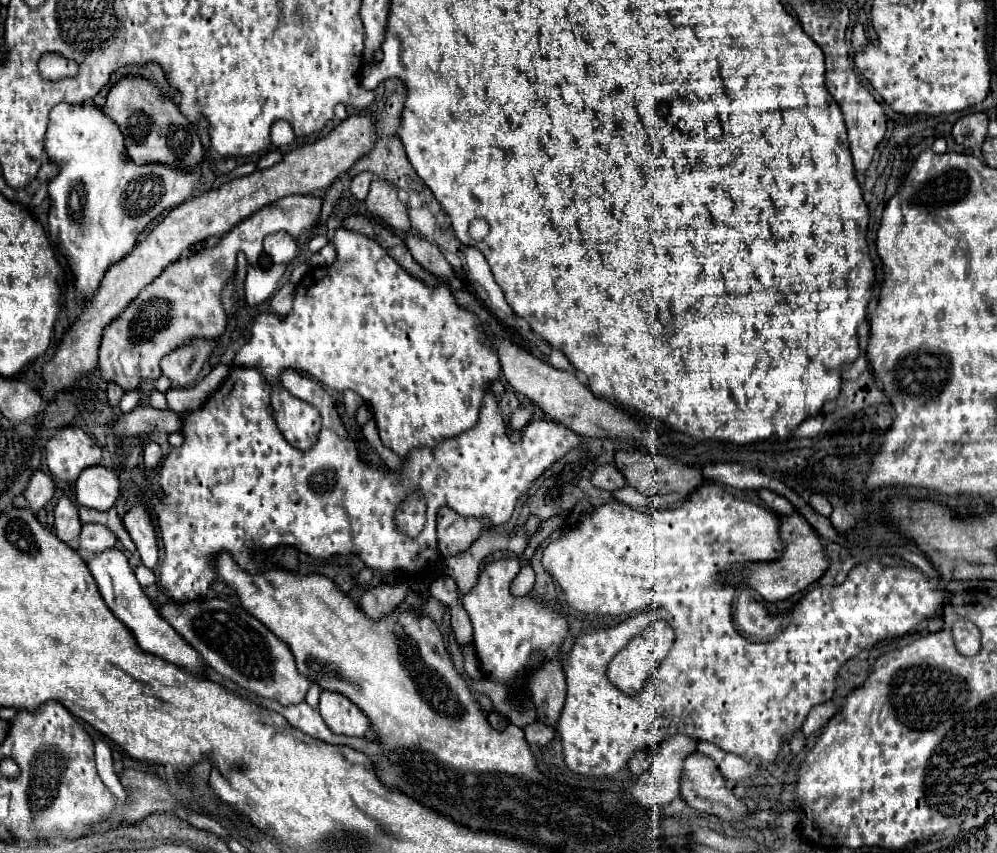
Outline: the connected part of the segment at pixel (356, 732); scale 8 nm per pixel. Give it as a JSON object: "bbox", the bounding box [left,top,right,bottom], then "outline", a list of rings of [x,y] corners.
{"bbox":[319,692,371,736],"outline":[[[321,692],[319,712],[325,724],[335,734],[345,736],[367,736],[371,732],[367,716],[347,698],[337,692]]]}

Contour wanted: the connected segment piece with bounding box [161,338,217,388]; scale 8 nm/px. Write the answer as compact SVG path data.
M193 338L187 344L179 346L179 350L173 350L165 358L161 358L161 370L173 382L173 386L189 386L213 354L215 346L215 340Z

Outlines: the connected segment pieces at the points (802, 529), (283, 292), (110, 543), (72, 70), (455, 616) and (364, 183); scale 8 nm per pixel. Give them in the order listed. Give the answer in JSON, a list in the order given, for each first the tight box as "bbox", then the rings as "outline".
[{"bbox":[745,514,829,602],"outline":[[[791,514],[791,516],[781,518],[781,530],[779,532],[781,532],[781,540],[785,542],[783,556],[775,562],[753,564],[753,566],[749,566],[749,570],[745,570],[749,586],[755,588],[769,602],[785,600],[785,598],[793,596],[795,592],[807,588],[809,584],[819,580],[829,566],[827,556],[825,556],[825,548],[819,540],[817,532],[809,526],[809,522],[801,514]]]},{"bbox":[271,282,295,316],"outline":[[[285,282],[277,294],[271,298],[271,308],[277,316],[287,316],[293,308],[293,296],[295,296],[295,284]]]},{"bbox":[77,524,115,554],"outline":[[[83,524],[77,544],[81,550],[99,554],[101,550],[115,546],[115,534],[103,524]]]},{"bbox":[39,54,77,80],"outline":[[[45,54],[45,58],[41,58],[41,62],[39,62],[39,70],[45,78],[59,80],[59,78],[75,76],[77,64],[71,60],[65,60],[63,56],[57,56],[57,54]]]},{"bbox":[451,610,473,648],"outline":[[[451,610],[451,628],[453,628],[459,648],[471,644],[473,628],[471,628],[471,622],[469,622],[469,616],[465,614],[465,610]]]},{"bbox":[351,172,373,202],"outline":[[[361,172],[361,174],[357,174],[353,180],[351,180],[351,194],[361,202],[361,200],[365,200],[365,196],[367,196],[367,192],[369,192],[369,184],[371,184],[371,180],[373,180],[373,174],[369,174],[369,172]]]}]

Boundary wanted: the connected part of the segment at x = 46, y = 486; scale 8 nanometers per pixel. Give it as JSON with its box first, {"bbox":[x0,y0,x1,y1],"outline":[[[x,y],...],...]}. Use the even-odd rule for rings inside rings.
{"bbox":[23,470,55,512],"outline":[[[37,470],[33,474],[33,478],[29,478],[29,486],[25,488],[23,496],[29,504],[29,508],[33,512],[39,512],[41,508],[45,508],[45,504],[53,498],[53,492],[55,492],[55,482],[49,474]]]}

